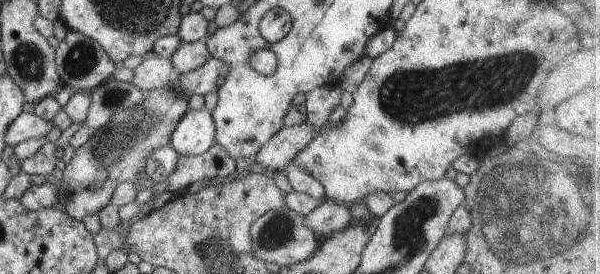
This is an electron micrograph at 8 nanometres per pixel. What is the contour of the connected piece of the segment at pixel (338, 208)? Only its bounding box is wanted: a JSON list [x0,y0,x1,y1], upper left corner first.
[303,199,352,240]

